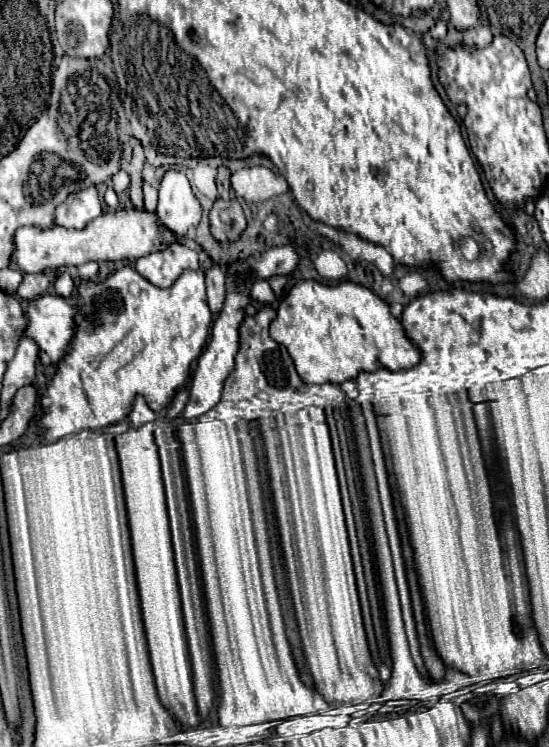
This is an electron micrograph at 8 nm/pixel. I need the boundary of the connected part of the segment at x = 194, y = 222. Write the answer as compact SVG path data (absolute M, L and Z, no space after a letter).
M170 170L164 174L160 184L158 200L158 220L178 238L188 236L200 222L202 208L188 184L184 172Z

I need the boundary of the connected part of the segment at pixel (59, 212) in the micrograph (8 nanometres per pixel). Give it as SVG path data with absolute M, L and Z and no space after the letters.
M94 186L80 190L76 194L70 194L56 210L54 220L56 224L64 228L86 228L92 220L96 220L102 214L102 202L98 196L98 190Z

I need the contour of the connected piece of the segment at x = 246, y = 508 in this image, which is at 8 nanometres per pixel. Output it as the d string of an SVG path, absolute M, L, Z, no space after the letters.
M239 419L235 425L222 420L180 422L176 434L182 442L184 464L188 466L186 480L218 670L218 684L222 690L218 706L219 725L222 728L240 728L264 724L260 722L279 723L292 716L318 714L322 710L326 712L326 700L300 682L284 634L284 622L270 560L266 518L262 510L264 503L256 467L257 456L249 423L244 419Z

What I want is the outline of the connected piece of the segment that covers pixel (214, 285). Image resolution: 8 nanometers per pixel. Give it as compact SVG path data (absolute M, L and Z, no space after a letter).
M210 258L202 260L202 266L206 268L206 290L208 290L208 304L210 310L214 314L218 314L222 310L224 304L224 272L220 270L220 266L212 264Z

